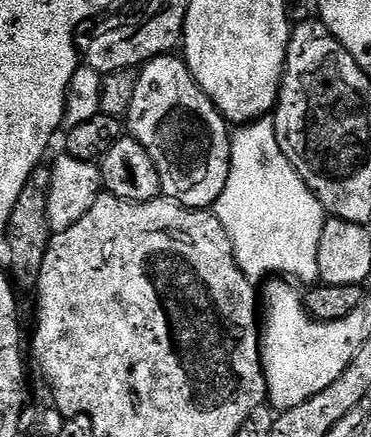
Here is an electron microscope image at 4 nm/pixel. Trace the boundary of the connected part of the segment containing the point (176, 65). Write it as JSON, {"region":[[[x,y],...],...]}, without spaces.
{"region":[[[178,55],[153,57],[141,66],[131,107],[124,116],[124,125],[129,136],[139,141],[148,155],[152,155],[152,163],[156,163],[156,171],[160,175],[162,193],[186,209],[209,210],[220,199],[224,183],[228,183],[232,133],[226,118],[196,83],[185,60],[174,56]]]}

